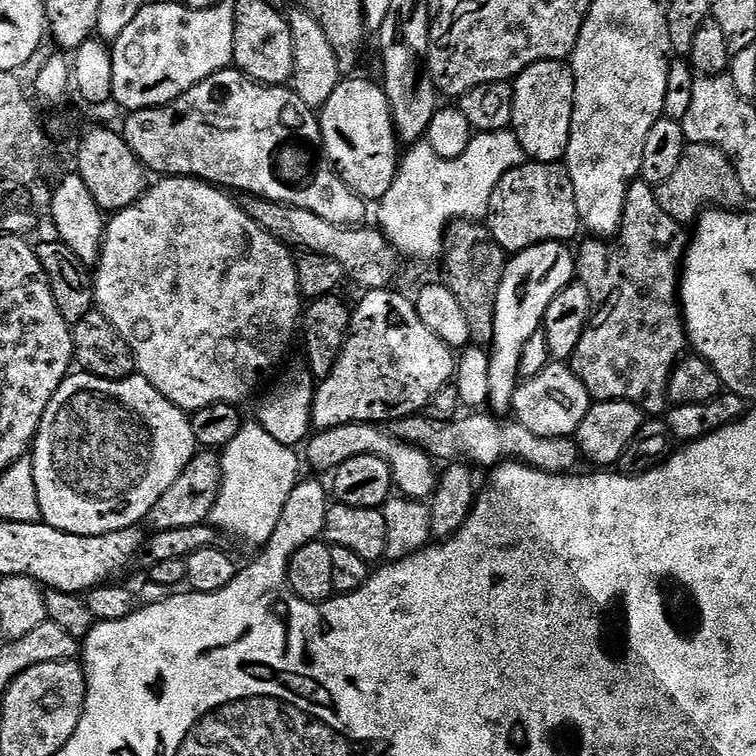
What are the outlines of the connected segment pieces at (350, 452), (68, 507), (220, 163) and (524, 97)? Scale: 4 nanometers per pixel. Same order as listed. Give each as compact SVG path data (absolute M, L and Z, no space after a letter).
M343 424L325 432L316 432L307 441L307 446L309 462L318 471L325 472L325 474L331 473L342 462L355 456L377 456L392 467L395 487L405 497L423 501L425 498L431 497L432 491L436 489L438 472L437 469L432 469L434 467L432 457L423 449L417 448L416 445L406 444L404 441L396 439L391 431L385 430L383 427L371 424Z
M83 370L69 374L58 386L54 398L50 398L30 449L43 523L79 536L135 528L147 521L154 502L178 482L178 474L186 470L197 451L191 419L143 376L133 374L124 380L107 380Z
M235 66L223 68L198 82L186 94L157 108L143 108L128 112L122 135L153 173L164 172L165 177L191 176L206 180L225 190L237 188L240 194L264 196L274 202L302 206L326 218L326 222L360 226L365 223L369 205L340 177L332 167L332 160L324 153L324 139L319 115L288 86L257 84L251 76Z
M567 61L532 63L513 81L515 133L525 155L535 163L555 164L567 157L570 124L573 121L574 76Z

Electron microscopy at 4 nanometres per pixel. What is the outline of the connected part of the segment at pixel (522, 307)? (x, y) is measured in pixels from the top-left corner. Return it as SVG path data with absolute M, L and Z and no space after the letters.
M559 240L542 242L515 253L504 265L502 286L498 286L498 302L494 310L494 334L490 358L490 394L487 407L496 414L512 411L512 399L522 382L520 363L522 350L534 334L541 331L544 315L552 299L568 284L577 279L573 249Z

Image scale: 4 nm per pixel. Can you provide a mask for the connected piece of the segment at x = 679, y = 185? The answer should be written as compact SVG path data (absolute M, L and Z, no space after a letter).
M688 144L682 154L682 163L666 182L655 185L658 206L679 224L688 226L709 210L736 210L745 203L742 182L734 170L732 160L721 148L712 144Z

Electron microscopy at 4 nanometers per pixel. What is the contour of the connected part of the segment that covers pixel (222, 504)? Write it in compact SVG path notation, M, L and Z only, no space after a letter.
M259 422L245 423L244 428L238 430L234 442L222 449L222 482L212 507L212 527L221 533L229 532L248 544L267 544L270 534L274 534L274 526L278 526L278 518L282 518L286 498L290 498L302 476L296 453L295 447L288 447L272 438Z

